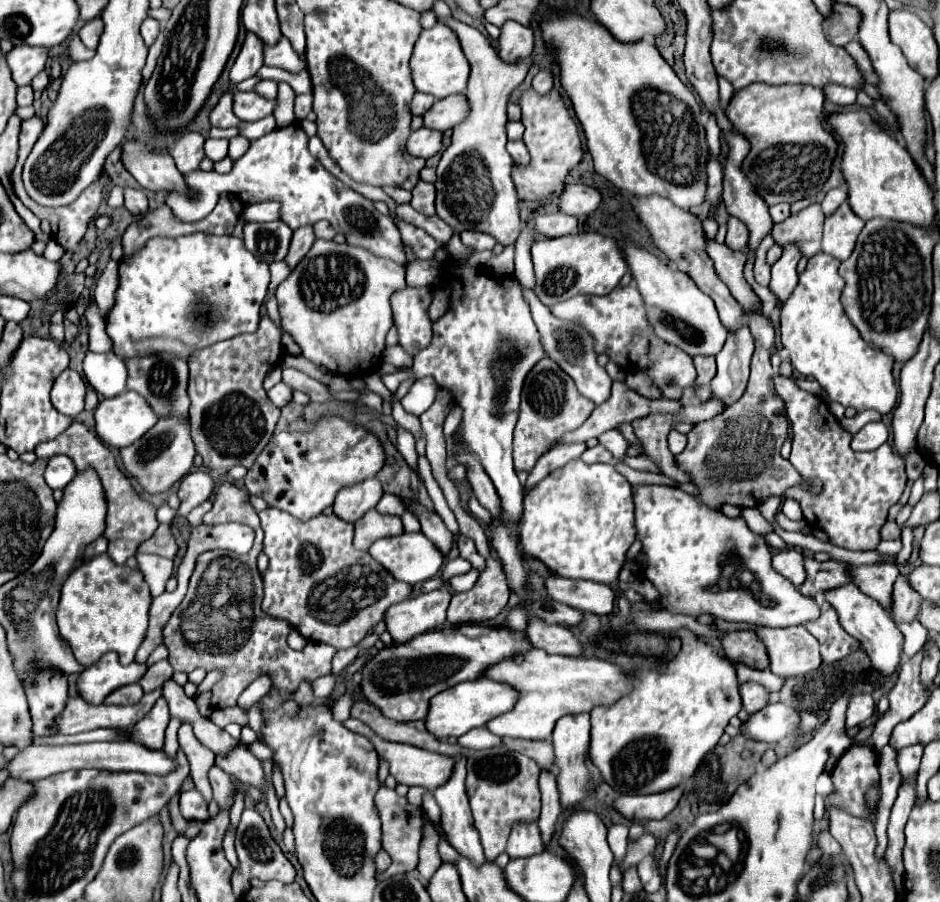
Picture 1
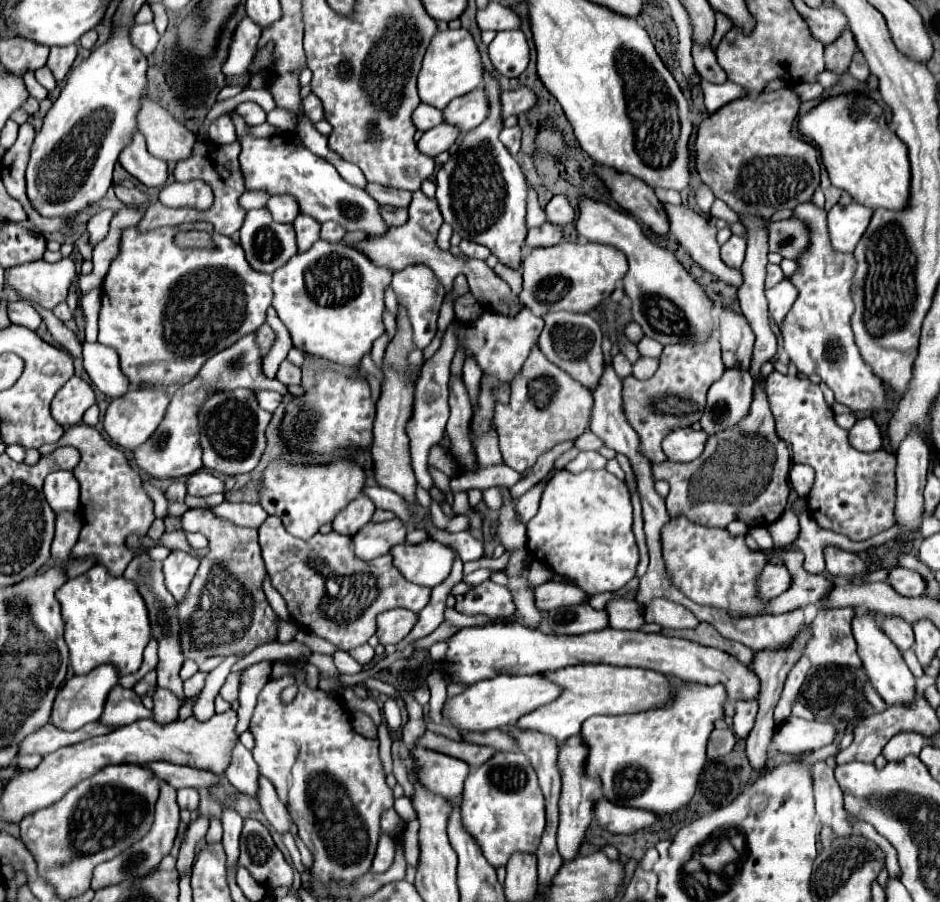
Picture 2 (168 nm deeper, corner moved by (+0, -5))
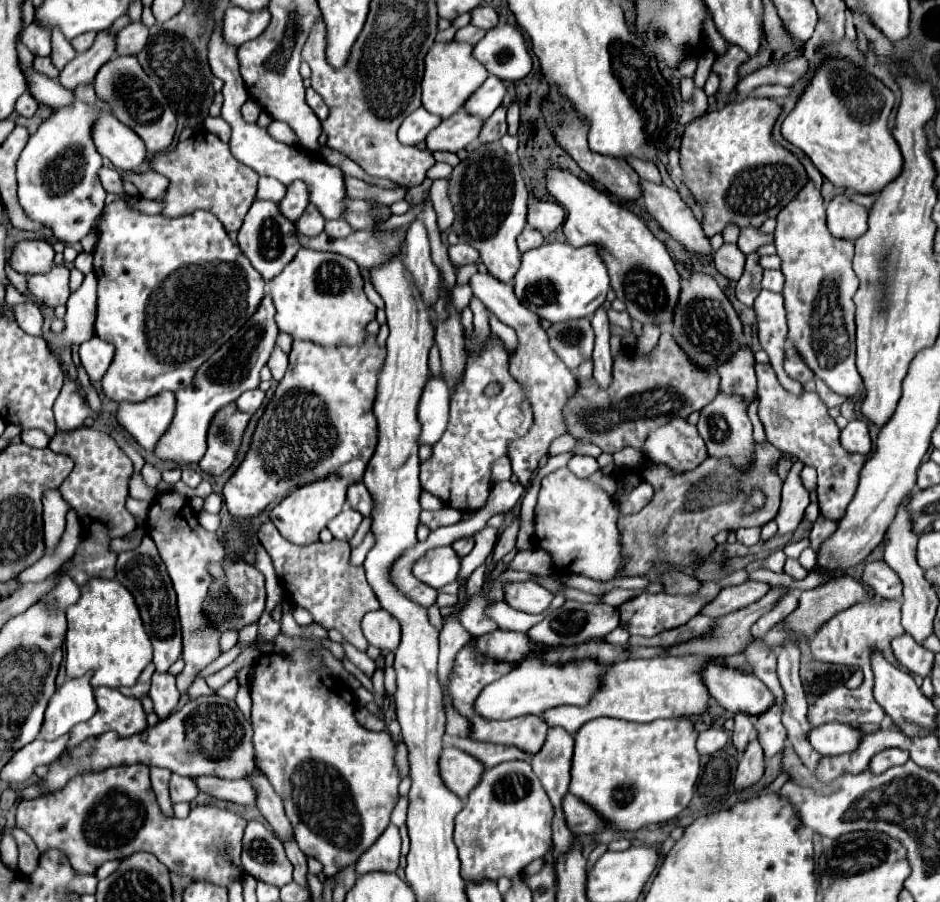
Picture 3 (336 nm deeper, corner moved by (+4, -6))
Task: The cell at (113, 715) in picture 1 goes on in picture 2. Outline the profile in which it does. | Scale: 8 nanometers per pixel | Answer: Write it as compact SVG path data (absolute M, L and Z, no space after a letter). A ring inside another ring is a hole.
M93 722L93 724L85 724L81 730L73 730L73 732L65 732L65 730L57 730L53 724L45 724L41 730L37 730L37 734L29 734L29 738L25 738L25 742L21 742L19 746L19 756L23 754L41 754L47 756L59 748L77 744L81 740L87 740L91 736L101 736L111 732L113 728L103 726L101 722Z

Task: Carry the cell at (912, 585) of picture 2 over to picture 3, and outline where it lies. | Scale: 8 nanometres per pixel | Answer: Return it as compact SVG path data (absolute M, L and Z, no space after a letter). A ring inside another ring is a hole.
M885 561L867 563L863 571L863 583L875 591L881 599L899 599L901 597L901 579L899 575L885 565Z

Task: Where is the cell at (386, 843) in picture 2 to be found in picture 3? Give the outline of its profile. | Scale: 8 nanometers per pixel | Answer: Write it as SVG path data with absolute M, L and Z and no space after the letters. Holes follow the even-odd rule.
M387 825L387 829L381 833L381 837L373 843L373 847L361 855L361 859L355 865L357 875L383 871L391 873L399 865L399 851L401 851L401 837L399 829L393 825Z

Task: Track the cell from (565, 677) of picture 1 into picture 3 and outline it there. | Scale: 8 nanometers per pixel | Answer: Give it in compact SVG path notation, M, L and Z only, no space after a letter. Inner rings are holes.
M685 655L685 657L653 657L653 659L621 659L613 665L609 665L605 669L603 675L603 683L601 687L593 693L591 701L583 707L577 705L561 705L561 707L553 707L549 711L545 711L541 717L545 719L545 723L549 727L565 727L565 731L569 731L571 735L587 721L597 719L597 717L617 717L617 719L625 719L625 721L637 721L637 723L649 723L655 721L659 717L689 717L689 715L699 715L707 709L709 705L709 693L699 677L699 671L705 665L705 659L709 657L699 657L699 655Z

